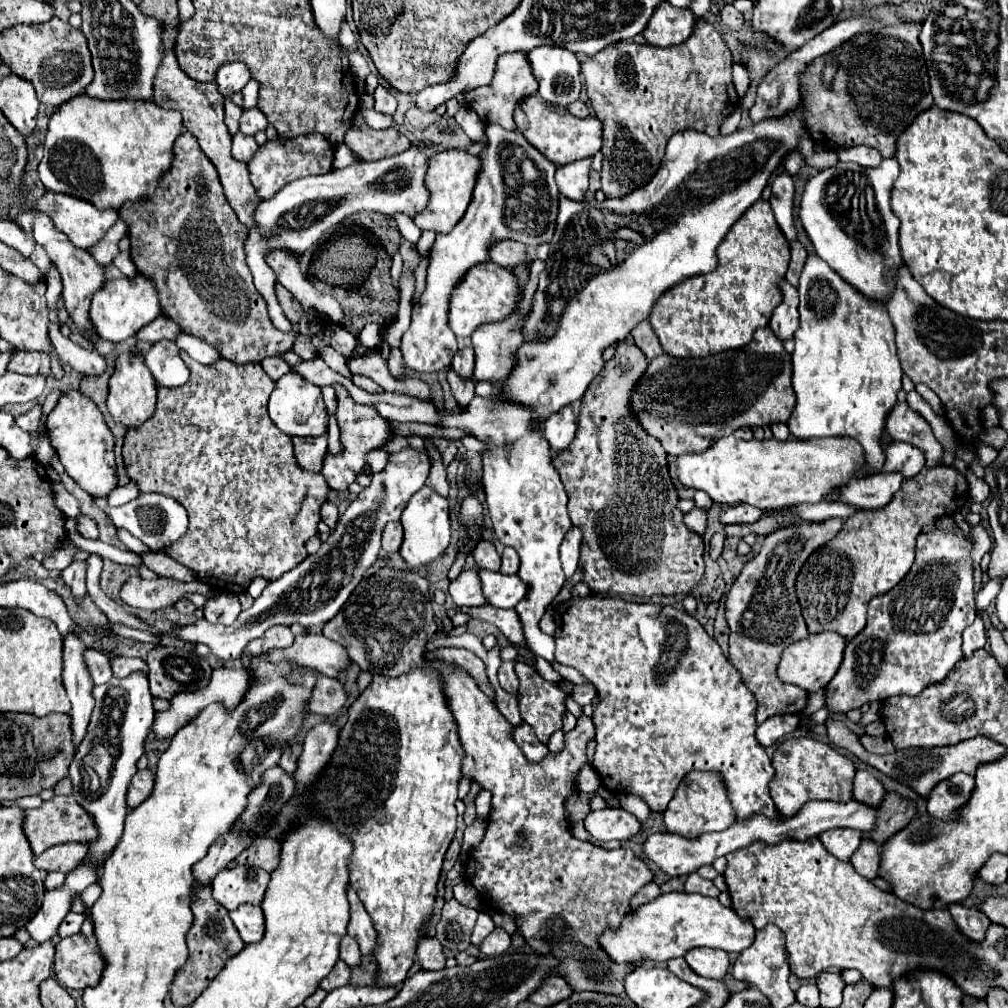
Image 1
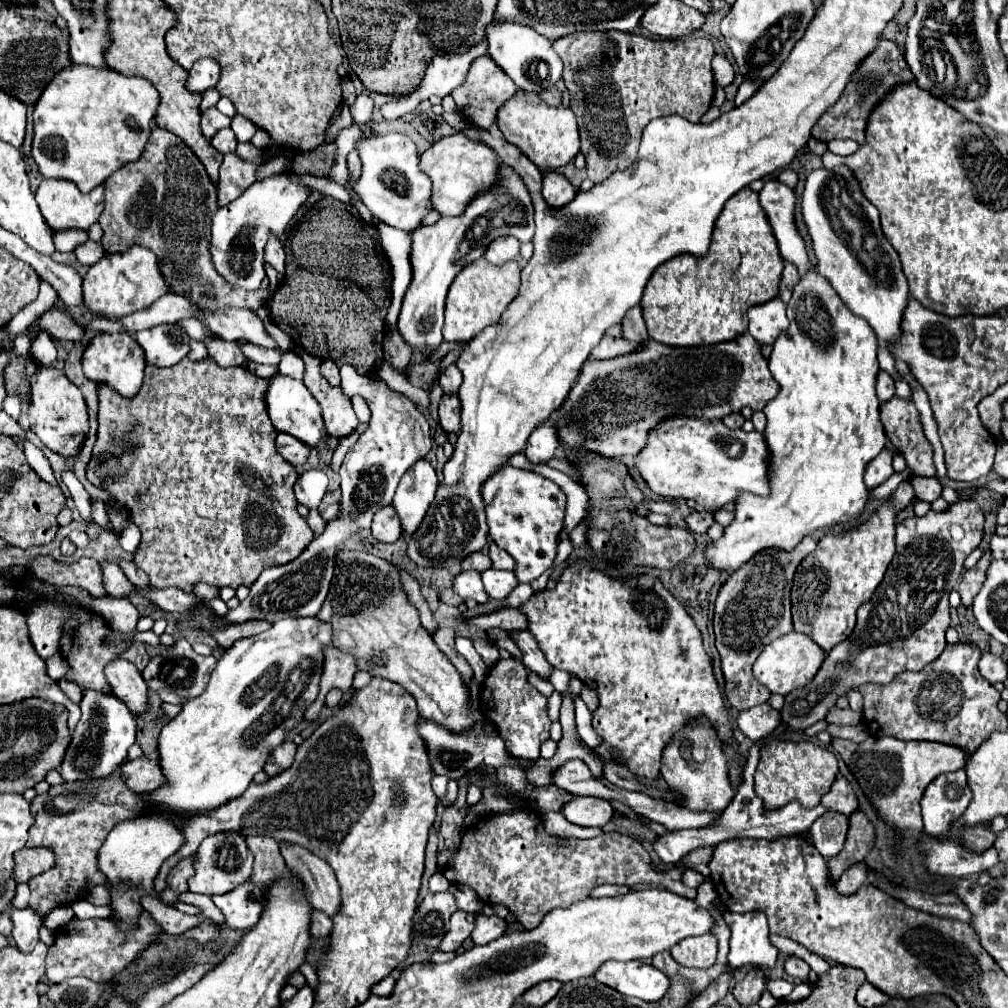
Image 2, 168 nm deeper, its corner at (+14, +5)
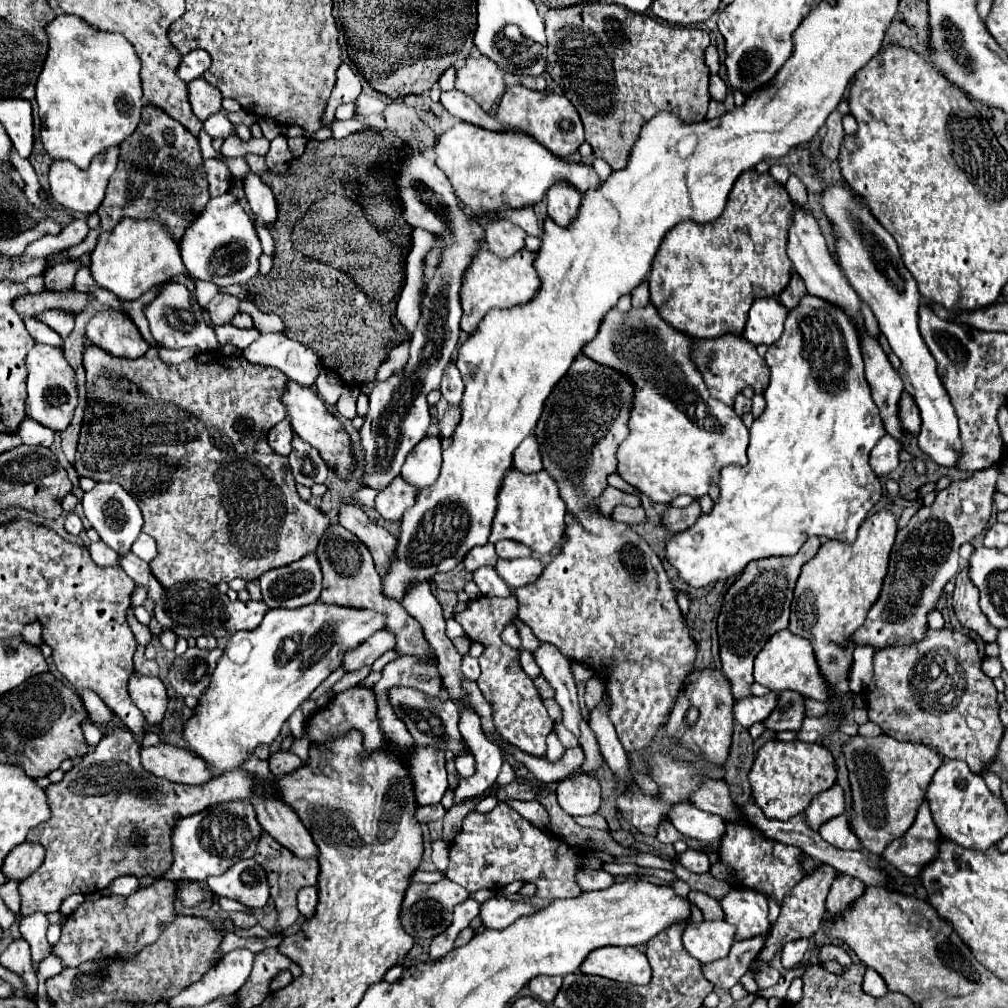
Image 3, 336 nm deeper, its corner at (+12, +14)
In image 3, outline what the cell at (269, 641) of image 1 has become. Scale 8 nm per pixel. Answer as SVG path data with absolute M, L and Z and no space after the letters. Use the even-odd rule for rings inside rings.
M189 581L173 585L165 591L165 597L155 603L155 619L165 627L171 629L179 637L201 637L201 635L213 635L221 639L223 635L233 635L239 629L251 631L255 629L269 607L263 601L229 601L227 595L221 595L215 585L207 581Z

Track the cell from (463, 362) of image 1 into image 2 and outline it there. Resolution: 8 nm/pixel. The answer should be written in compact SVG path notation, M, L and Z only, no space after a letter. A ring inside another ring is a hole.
M451 364L451 366L445 368L445 372L441 372L437 382L439 382L439 386L443 388L445 394L457 394L463 380L461 380L461 372L457 370L457 366Z

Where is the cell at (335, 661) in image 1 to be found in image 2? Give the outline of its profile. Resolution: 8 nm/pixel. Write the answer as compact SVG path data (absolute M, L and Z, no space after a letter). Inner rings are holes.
M337 648L325 650L325 666L323 666L323 676L321 676L321 690L317 700L325 700L325 694L331 688L339 688L347 692L351 688L351 682L355 674L359 672L357 660L351 654L345 654Z

